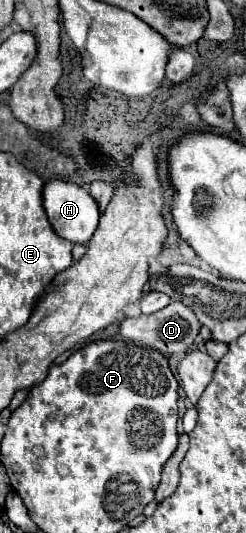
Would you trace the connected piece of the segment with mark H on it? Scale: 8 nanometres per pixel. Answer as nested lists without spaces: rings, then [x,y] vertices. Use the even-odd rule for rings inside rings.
[[[65,180],[45,182],[43,206],[45,206],[45,212],[47,212],[49,222],[55,228],[55,232],[61,238],[69,240],[71,244],[87,244],[91,240],[93,232],[97,230],[97,222],[99,222],[99,214],[101,214],[99,206],[97,206],[95,198],[75,182],[65,182]]]

